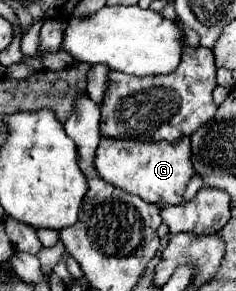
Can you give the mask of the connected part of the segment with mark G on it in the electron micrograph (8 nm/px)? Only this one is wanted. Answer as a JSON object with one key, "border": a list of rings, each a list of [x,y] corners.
{"border":[[[101,137],[95,155],[97,175],[133,195],[139,195],[147,203],[169,203],[179,205],[183,201],[185,187],[193,177],[195,169],[191,165],[191,139],[183,137],[179,143],[141,143],[141,141],[121,141]]]}

